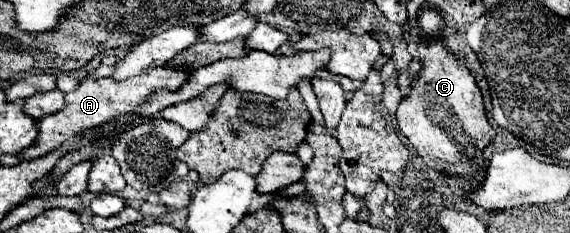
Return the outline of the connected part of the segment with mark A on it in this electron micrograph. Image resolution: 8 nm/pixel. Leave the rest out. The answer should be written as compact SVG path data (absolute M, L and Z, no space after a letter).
M161 66L157 70L151 70L151 72L145 72L145 74L139 74L139 76L133 76L133 78L127 78L123 82L115 82L111 78L85 78L83 84L79 84L73 92L65 94L65 108L59 110L57 114L51 114L51 116L43 116L37 120L37 130L39 130L39 136L35 138L35 144L31 144L31 148L23 150L19 156L23 160L31 160L31 158L39 158L39 156L45 156L47 152L59 148L65 140L69 140L71 136L79 134L81 130L91 130L95 126L101 126L103 122L111 120L113 116L119 116L119 114L127 114L127 112L133 112L133 108L137 104L141 104L147 96L151 96L155 90L159 88L167 88L167 90L175 90L175 88L181 88L181 84L187 80L189 72L183 72L183 68L169 68L169 66Z

